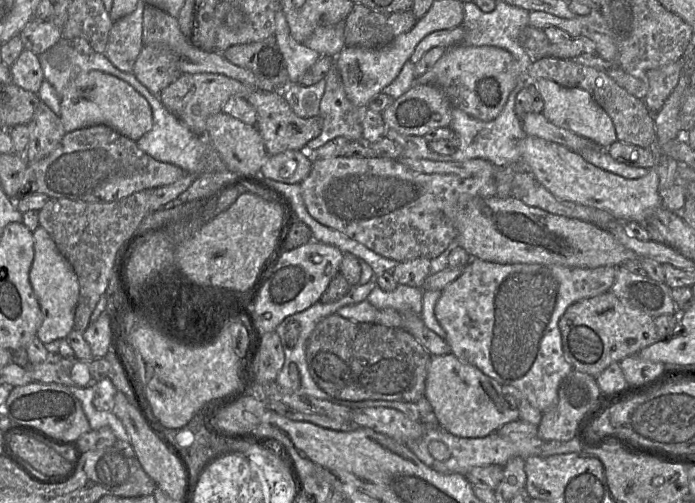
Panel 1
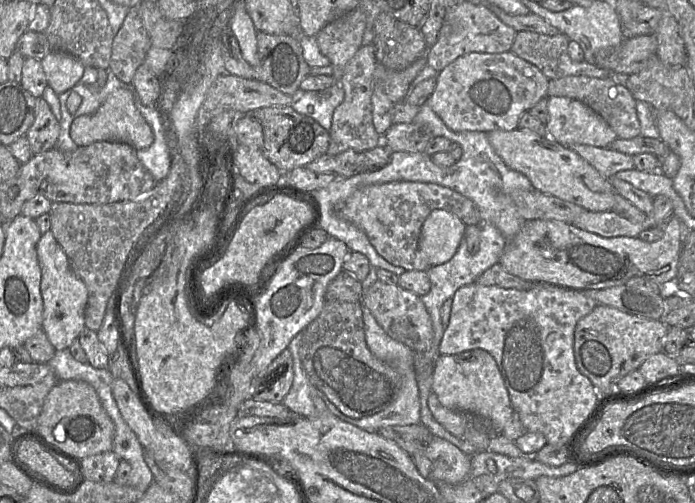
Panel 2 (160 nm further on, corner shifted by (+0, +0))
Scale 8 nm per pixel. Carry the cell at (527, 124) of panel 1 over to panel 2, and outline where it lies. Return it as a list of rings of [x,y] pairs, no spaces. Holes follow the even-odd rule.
[[[583,144],[570,148],[608,179],[619,171],[635,169],[633,157],[622,152]]]

